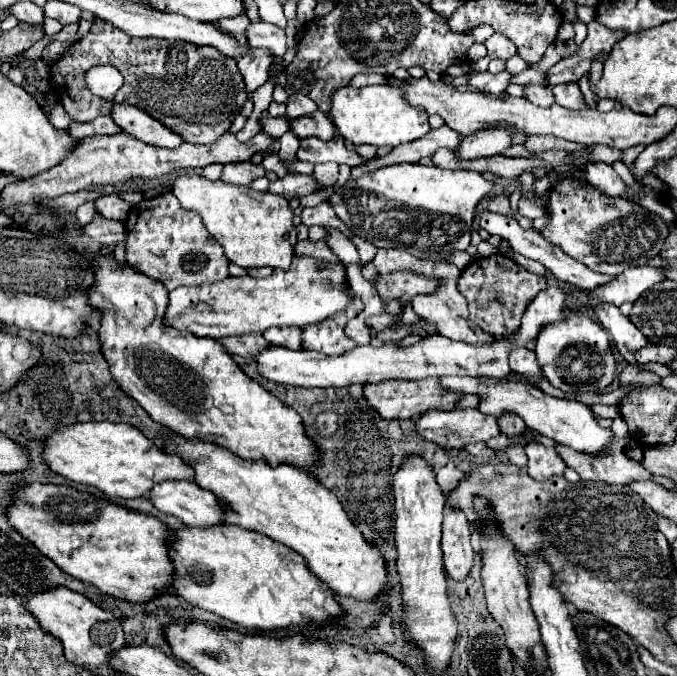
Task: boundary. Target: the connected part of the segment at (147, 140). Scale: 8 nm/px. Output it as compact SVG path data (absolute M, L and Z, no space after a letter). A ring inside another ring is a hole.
M116 104L112 110L112 120L124 132L128 132L130 136L138 138L144 144L150 144L156 148L178 148L180 144L184 144L184 140L180 140L176 132L170 132L156 118L128 104Z

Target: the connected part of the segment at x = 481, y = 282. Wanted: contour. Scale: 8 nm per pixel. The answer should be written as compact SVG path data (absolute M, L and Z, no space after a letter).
M502 254L474 260L464 268L458 280L458 290L470 306L470 320L492 336L504 336L514 332L520 326L520 318L524 314L524 308L528 306L528 300L532 300L532 296L546 286L548 284L544 276L528 272L520 264L512 262L512 258L506 258Z

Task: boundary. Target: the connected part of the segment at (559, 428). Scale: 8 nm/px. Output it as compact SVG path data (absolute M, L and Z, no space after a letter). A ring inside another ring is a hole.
M444 376L440 378L440 382L448 388L452 388L454 392L464 392L464 394L478 394L482 398L478 410L482 410L484 414L492 414L492 416L502 416L502 412L514 412L518 414L528 428L540 432L542 436L548 436L552 440L556 440L562 446L568 446L572 450L584 452L588 456L600 456L608 444L612 444L614 436L610 428L602 428L590 406L578 402L578 400L566 400L566 398L554 398L544 394L540 388L530 386L526 382L480 382L476 378L462 378L462 376Z

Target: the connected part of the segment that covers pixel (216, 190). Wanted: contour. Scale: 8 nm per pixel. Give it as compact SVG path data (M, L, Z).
M180 174L172 182L172 194L184 206L184 210L196 212L208 234L224 248L230 262L254 268L272 266L286 270L292 262L292 246L284 240L284 234L292 228L292 210L284 196L272 192L258 192L250 186L228 184L224 180L208 180L200 174Z

